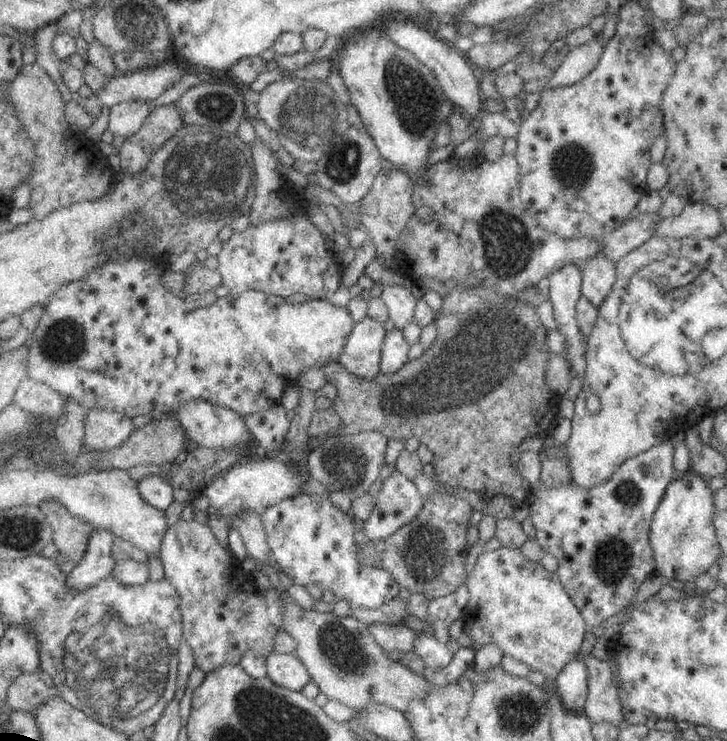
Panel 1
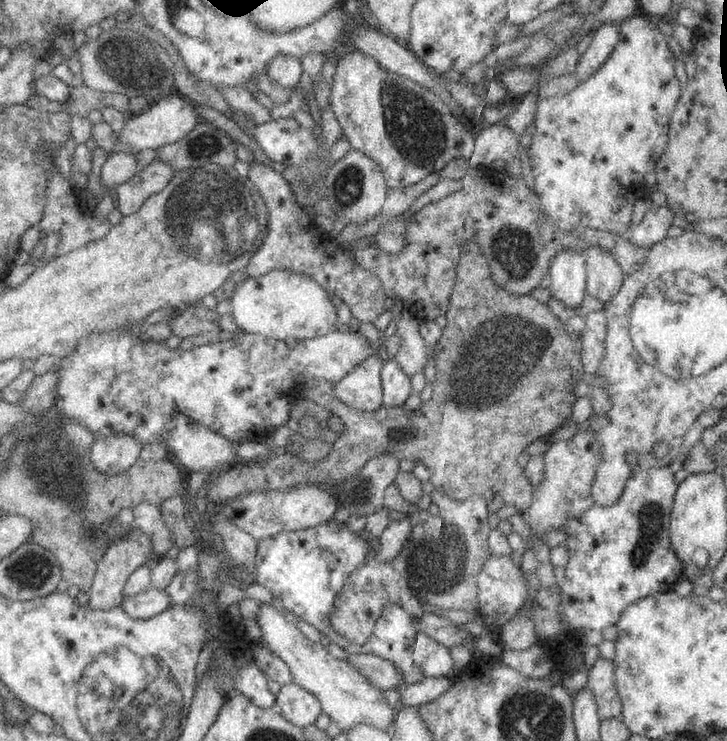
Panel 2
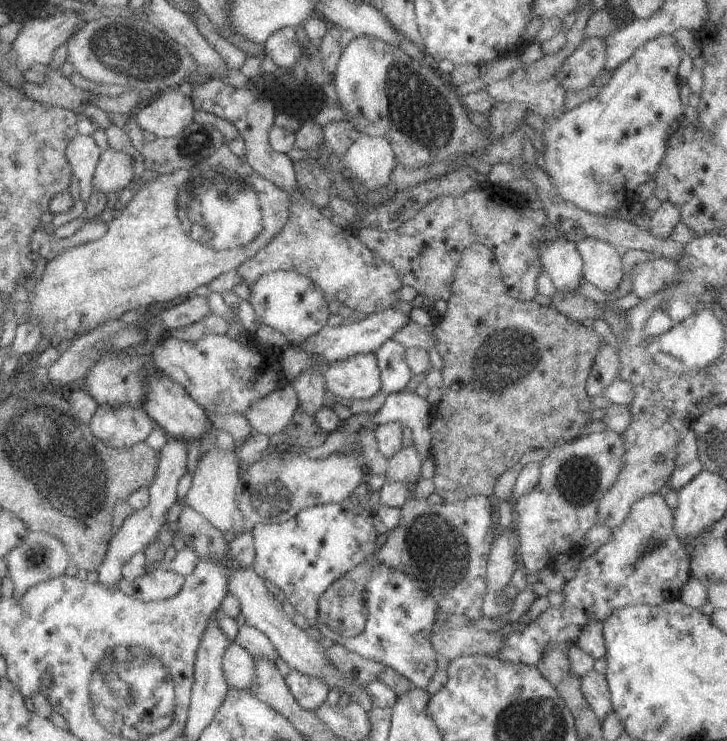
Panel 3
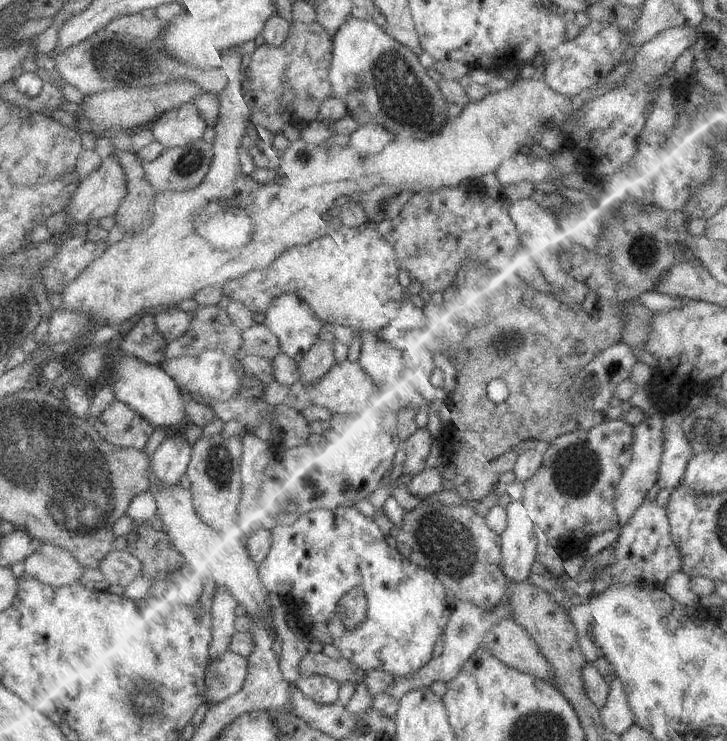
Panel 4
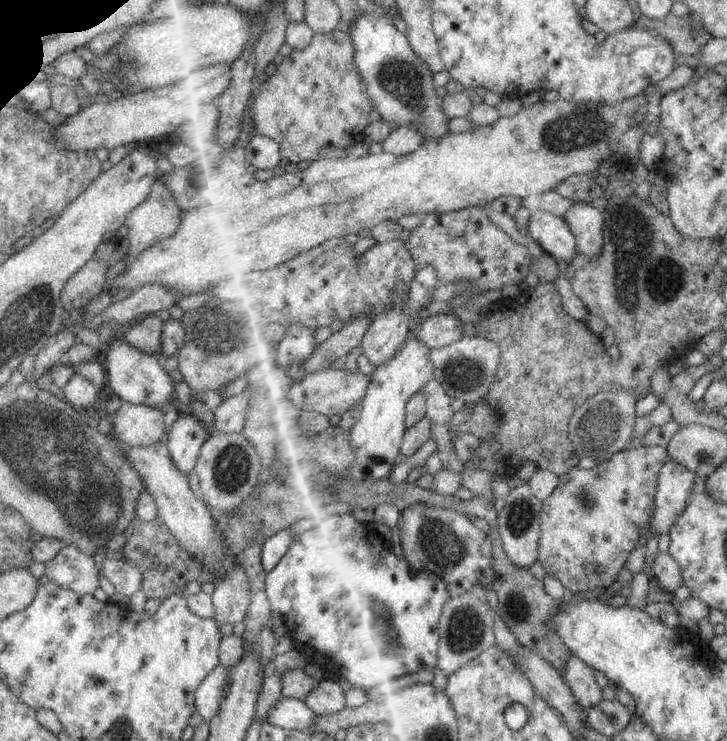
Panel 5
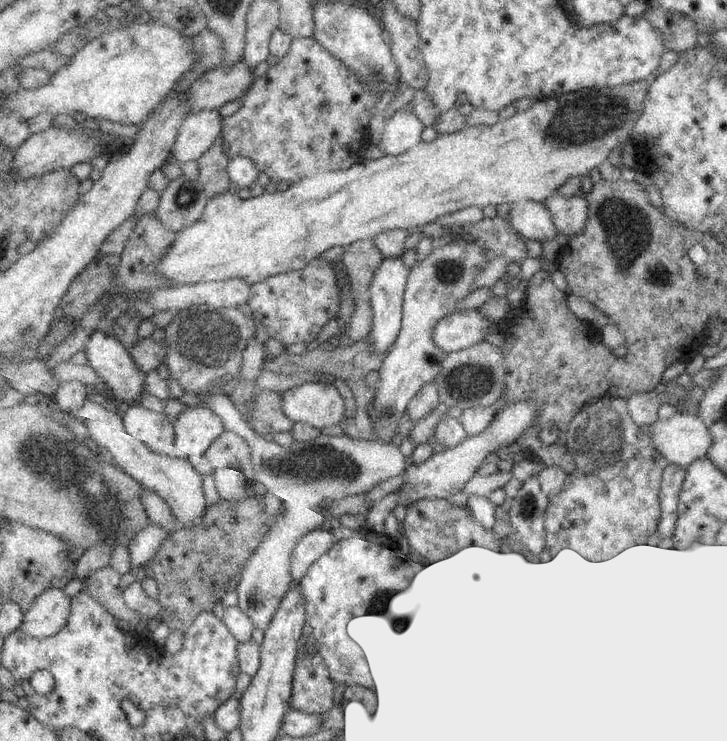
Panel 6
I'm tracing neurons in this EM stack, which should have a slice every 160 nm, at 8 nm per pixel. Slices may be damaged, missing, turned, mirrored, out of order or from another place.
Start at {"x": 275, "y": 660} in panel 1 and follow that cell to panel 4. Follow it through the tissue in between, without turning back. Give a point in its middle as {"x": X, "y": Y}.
{"x": 322, "y": 690}

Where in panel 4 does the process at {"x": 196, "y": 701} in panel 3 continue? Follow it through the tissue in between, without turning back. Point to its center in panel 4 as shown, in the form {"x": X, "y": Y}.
{"x": 223, "y": 606}

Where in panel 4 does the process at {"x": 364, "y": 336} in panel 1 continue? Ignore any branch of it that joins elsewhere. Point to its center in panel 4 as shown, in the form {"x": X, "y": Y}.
{"x": 345, "y": 389}

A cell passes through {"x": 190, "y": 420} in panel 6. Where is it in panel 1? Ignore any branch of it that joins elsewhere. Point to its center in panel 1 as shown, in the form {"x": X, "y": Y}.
{"x": 97, "y": 564}

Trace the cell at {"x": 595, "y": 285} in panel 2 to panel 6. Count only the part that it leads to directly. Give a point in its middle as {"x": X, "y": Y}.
{"x": 569, "y": 215}

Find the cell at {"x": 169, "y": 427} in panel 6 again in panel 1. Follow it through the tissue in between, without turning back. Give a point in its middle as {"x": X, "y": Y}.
{"x": 105, "y": 429}

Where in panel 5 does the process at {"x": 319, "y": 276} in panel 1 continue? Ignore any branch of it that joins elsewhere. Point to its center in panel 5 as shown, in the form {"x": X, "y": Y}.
{"x": 299, "y": 342}

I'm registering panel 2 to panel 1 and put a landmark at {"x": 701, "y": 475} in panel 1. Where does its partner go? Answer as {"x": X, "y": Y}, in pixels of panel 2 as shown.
{"x": 710, "y": 482}

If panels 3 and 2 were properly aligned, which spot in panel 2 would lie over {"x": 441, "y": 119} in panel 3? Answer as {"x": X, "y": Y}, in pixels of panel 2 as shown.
{"x": 439, "y": 129}

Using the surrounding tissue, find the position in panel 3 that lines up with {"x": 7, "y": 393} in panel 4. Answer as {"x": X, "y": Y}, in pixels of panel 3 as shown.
{"x": 5, "y": 382}

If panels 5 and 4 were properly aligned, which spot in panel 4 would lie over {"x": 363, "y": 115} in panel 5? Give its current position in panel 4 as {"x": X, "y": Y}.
{"x": 340, "y": 99}

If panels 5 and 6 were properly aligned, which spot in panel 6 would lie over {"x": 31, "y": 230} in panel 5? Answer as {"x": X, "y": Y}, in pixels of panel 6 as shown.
{"x": 19, "y": 246}

